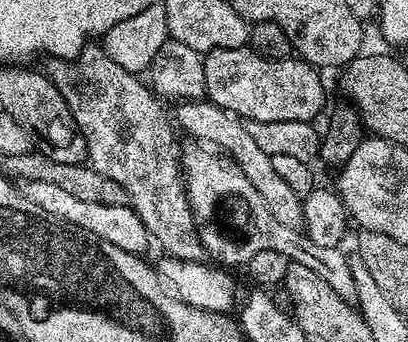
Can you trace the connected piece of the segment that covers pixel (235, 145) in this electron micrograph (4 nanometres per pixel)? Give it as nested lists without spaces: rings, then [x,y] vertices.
[[[207,98],[186,100],[177,103],[175,108],[174,120],[181,133],[182,131],[189,132],[192,135],[189,137],[193,141],[205,146],[215,146],[223,155],[231,156],[232,161],[246,174],[246,178],[250,178],[254,190],[262,194],[262,202],[266,202],[270,214],[274,214],[274,218],[278,218],[282,226],[290,226],[297,230],[303,229],[304,205],[301,196],[294,190],[290,190],[286,182],[282,182],[282,177],[274,171],[272,157],[266,154],[266,150],[262,150],[254,143],[254,138],[250,138],[247,123],[241,122],[231,112],[226,111],[225,108],[219,108]]]

